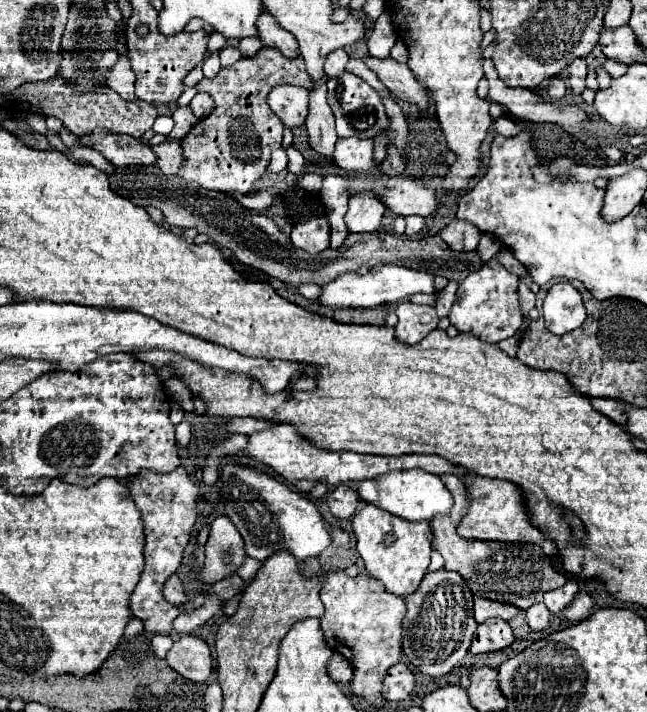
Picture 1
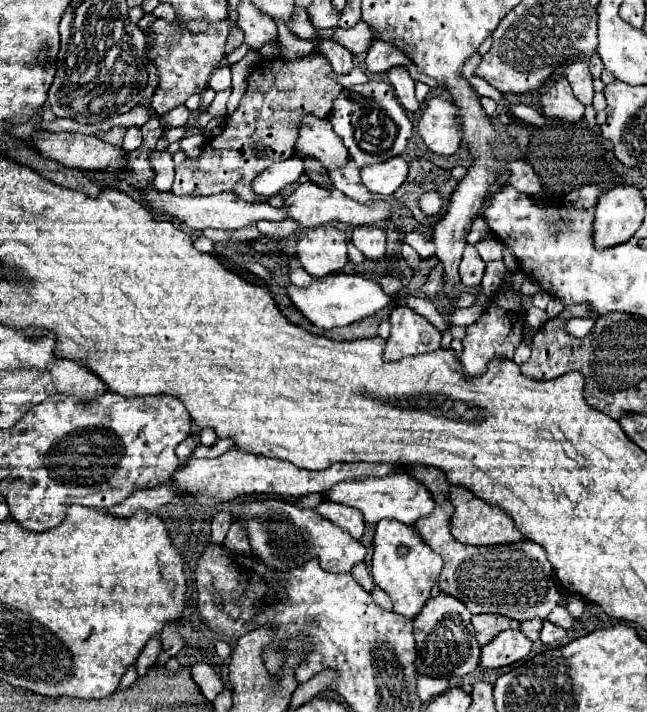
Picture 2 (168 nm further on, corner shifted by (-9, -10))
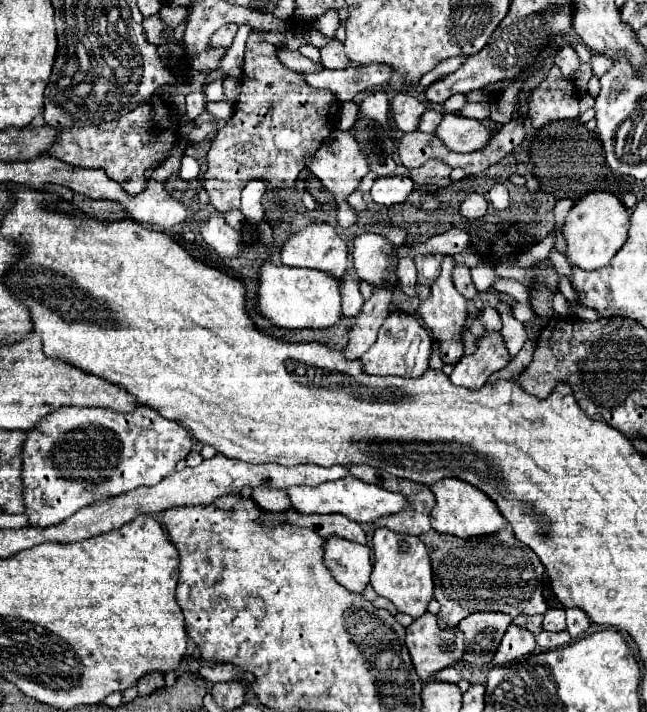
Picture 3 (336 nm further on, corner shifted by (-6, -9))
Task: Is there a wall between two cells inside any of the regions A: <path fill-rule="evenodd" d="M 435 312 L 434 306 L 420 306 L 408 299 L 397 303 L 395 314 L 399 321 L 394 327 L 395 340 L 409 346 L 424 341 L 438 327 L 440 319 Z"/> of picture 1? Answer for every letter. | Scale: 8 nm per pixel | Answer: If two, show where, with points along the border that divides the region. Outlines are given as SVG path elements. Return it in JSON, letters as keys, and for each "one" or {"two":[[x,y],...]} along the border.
{"A":"one"}

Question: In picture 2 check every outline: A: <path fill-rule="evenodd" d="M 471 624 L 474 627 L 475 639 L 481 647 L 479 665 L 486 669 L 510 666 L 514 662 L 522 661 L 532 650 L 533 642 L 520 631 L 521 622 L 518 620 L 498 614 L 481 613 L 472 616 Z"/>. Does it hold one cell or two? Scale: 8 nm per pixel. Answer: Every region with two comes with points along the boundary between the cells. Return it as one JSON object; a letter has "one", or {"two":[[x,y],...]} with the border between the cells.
{"A":{"two":[[518,629],[504,629],[488,643],[480,646]]}}

